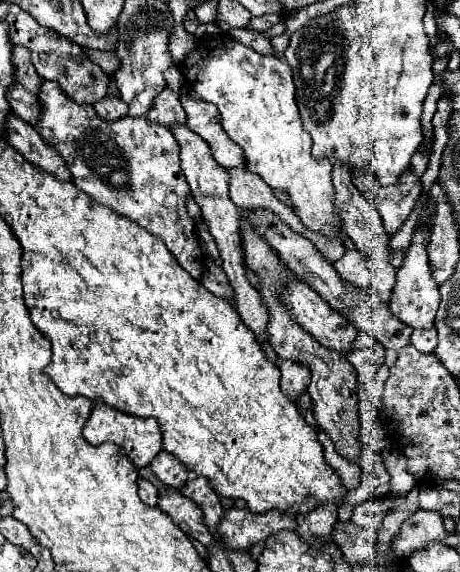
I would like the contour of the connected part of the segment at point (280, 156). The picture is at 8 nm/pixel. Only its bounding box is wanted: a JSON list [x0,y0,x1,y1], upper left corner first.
[183,37,341,239]

